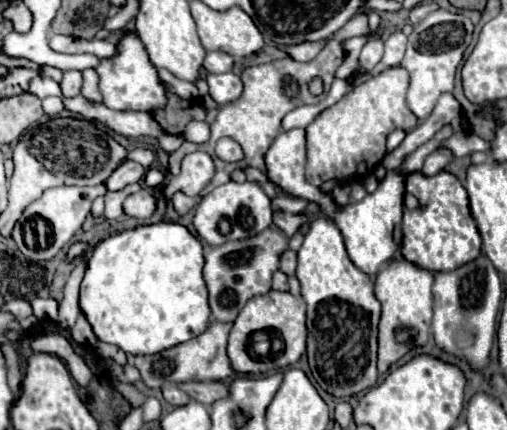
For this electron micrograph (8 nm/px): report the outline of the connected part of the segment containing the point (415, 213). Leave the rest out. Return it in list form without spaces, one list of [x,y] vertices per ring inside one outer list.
[[[412,172],[406,176],[406,192],[418,200],[418,208],[404,208],[402,254],[408,262],[432,272],[442,272],[460,268],[480,254],[482,240],[470,214],[468,194],[454,174],[438,172],[436,176],[422,176],[422,172]]]

